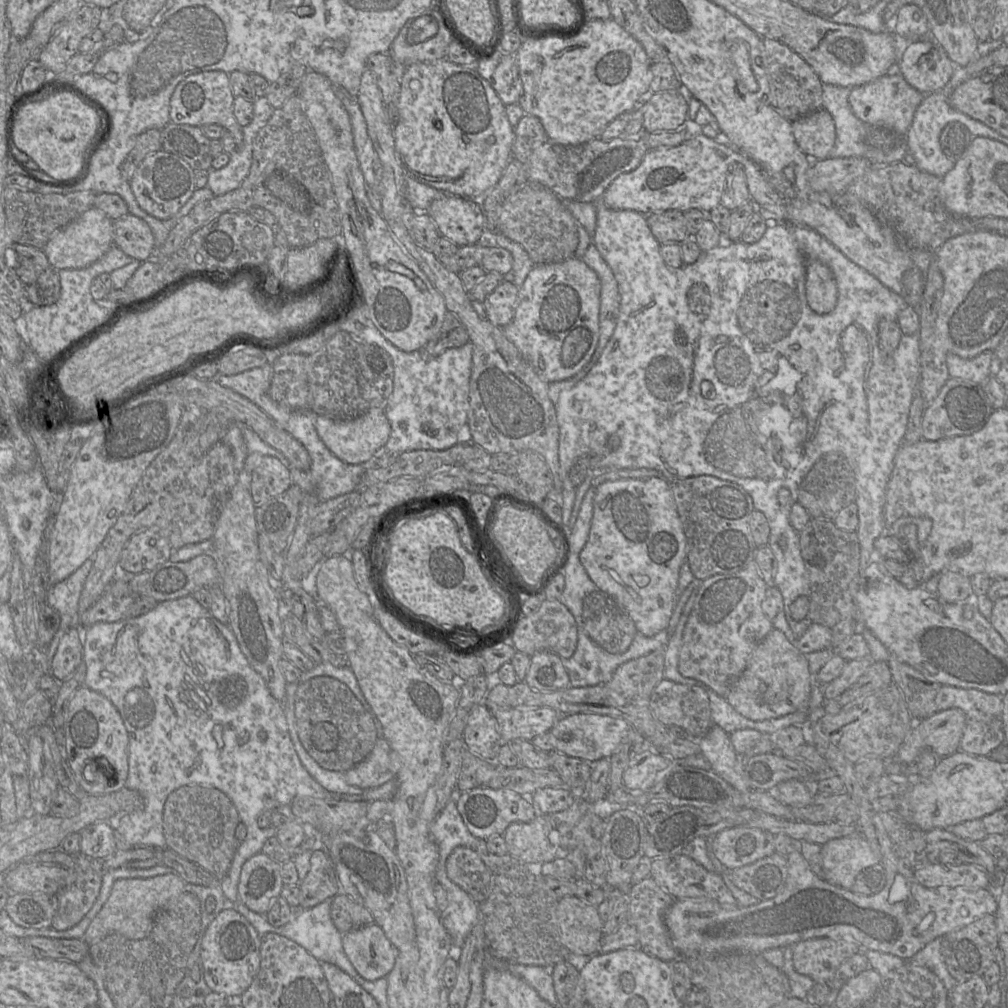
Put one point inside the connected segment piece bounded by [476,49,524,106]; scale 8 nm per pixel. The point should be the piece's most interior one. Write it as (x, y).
(501, 71)

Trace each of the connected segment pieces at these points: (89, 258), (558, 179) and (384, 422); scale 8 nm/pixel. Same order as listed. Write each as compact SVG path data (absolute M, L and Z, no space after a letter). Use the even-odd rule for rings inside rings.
M92 207L57 232L43 251L56 270L82 269L99 260L114 245L113 221L100 209Z
M524 115L514 128L514 134L511 157L524 165L528 182L547 187L561 199L579 202L592 203L603 196L613 180L636 169L649 151L641 135L634 139L603 141L595 138L580 145L560 145L548 137L540 119L533 115Z
M372 408L350 420L332 419L317 415L315 427L326 447L340 460L351 465L370 462L374 453L387 443L391 433L385 409L381 408Z

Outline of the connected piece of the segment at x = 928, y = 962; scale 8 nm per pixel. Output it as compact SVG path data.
M937 937L905 961L930 969L941 980L946 990L952 992L958 982L947 969L944 957L941 954L941 942L942 937Z

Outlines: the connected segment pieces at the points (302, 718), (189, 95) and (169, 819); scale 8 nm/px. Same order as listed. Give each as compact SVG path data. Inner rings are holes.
M316 676L299 682L294 711L296 730L303 747L324 769L348 771L370 754L378 739L371 715L352 691L335 678Z
M212 70L190 75L177 85L171 97L170 122L194 127L218 124L232 134L236 147L242 147L243 127L234 116L234 99L228 73Z
M185 785L171 792L164 804L163 832L166 848L199 865L218 881L227 875L241 842L236 838L240 817L222 791L200 785Z

